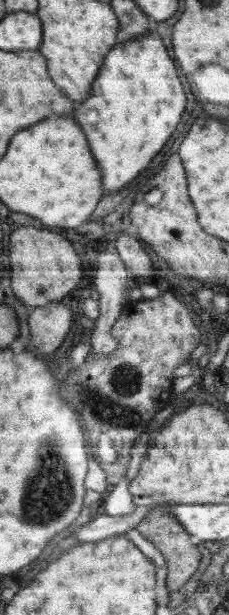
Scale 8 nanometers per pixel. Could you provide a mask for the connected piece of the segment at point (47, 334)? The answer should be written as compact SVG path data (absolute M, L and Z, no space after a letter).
M50 302L31 310L28 316L31 348L39 348L43 354L51 354L65 340L71 330L73 314L65 304Z

